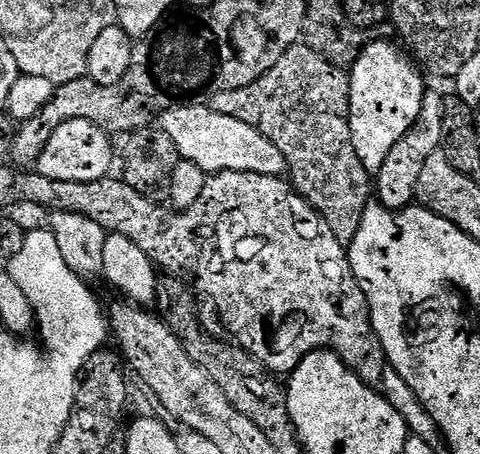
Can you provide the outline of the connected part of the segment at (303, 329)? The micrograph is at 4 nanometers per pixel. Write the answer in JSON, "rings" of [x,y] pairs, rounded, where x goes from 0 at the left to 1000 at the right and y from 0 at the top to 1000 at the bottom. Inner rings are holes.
{"rings":[[[521,379],[446,383],[427,399],[421,427],[425,445],[433,445],[431,465],[442,463],[442,480],[450,480],[450,489],[467,489],[467,515],[458,515],[458,542],[467,542],[467,568],[442,568],[442,595],[467,595],[467,577],[475,577],[475,568],[483,568],[483,630],[423,630],[415,645],[442,663],[440,672],[446,683],[467,683],[467,692],[475,692],[475,683],[508,683],[513,707],[483,709],[483,718],[492,718],[492,729],[483,733],[481,742],[496,749],[498,760],[515,771],[552,815],[573,819],[577,826],[598,826],[635,784],[658,771],[688,771],[740,817],[750,835],[765,841],[767,852],[779,863],[800,868],[808,850],[806,837],[800,835],[800,815],[810,813],[808,786],[800,782],[792,747],[775,729],[775,707],[765,692],[767,665],[733,597],[719,535],[706,533],[696,520],[696,511],[688,511],[688,493],[679,493],[679,485],[667,478],[667,469],[635,436],[625,434],[590,390],[571,383],[523,383]]]}

